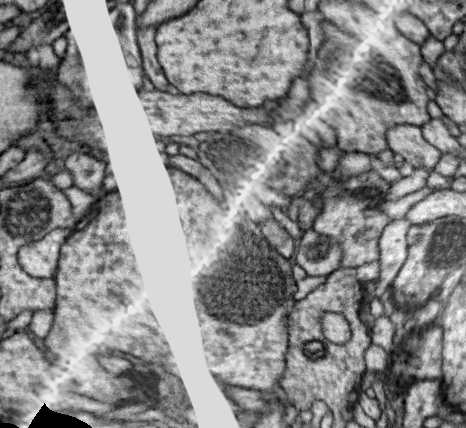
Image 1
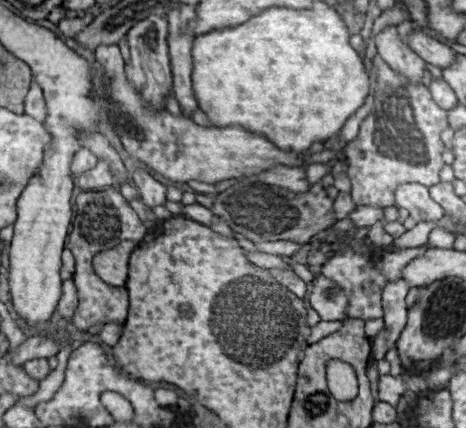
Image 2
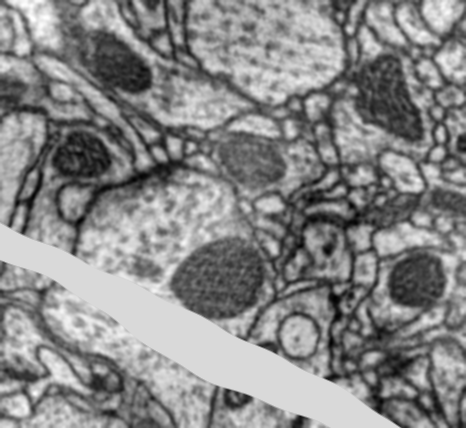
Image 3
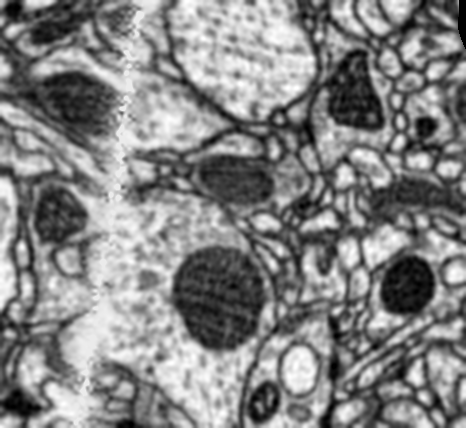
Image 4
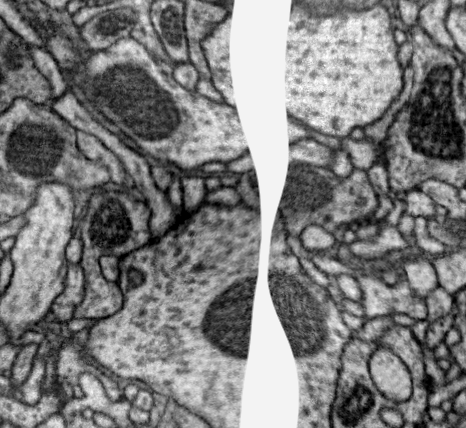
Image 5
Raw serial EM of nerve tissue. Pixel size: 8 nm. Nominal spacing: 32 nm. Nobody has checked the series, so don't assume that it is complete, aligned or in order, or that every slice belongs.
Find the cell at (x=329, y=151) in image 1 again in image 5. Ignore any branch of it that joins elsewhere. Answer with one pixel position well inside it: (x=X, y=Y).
(x=378, y=175)

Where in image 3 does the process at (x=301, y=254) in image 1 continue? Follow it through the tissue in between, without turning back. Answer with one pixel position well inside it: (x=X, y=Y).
(x=294, y=268)

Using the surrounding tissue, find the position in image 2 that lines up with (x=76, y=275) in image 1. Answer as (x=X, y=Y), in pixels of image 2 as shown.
(x=147, y=286)

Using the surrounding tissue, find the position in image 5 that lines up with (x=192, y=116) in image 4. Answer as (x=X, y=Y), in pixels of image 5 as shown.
(x=235, y=129)

